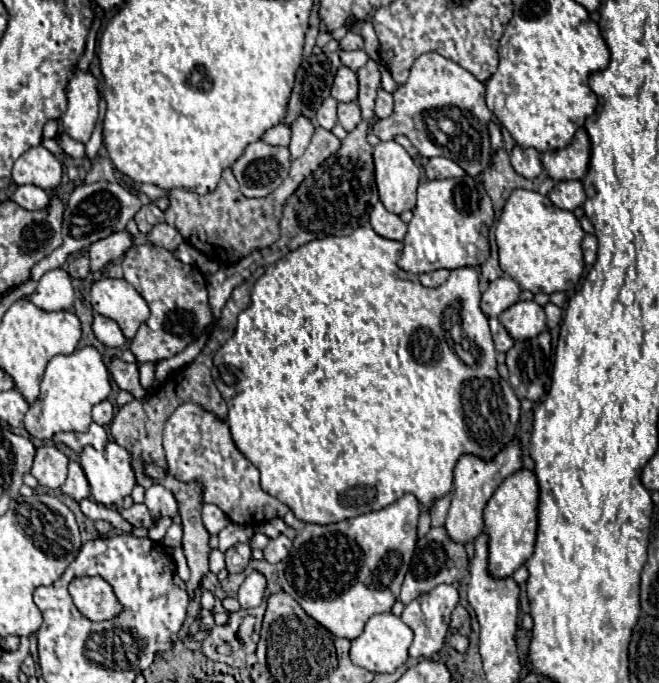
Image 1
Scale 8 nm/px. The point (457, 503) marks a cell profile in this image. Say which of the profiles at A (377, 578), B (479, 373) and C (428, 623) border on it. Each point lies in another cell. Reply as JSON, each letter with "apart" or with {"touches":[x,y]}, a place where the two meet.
{"A":"apart","B":{"touches":[479,456]},"C":"apart"}

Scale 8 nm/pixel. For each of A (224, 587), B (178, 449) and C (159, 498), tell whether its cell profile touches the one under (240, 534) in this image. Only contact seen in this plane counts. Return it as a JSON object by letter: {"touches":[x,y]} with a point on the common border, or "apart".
{"A":"apart","B":{"touches":[242,524]},"C":"apart"}

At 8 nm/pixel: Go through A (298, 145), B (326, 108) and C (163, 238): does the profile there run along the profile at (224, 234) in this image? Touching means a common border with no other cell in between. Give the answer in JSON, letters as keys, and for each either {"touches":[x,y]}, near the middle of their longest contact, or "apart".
{"A":{"touches":[307,145]},"B":{"touches":[322,127]},"C":{"touches":[176,227]}}

